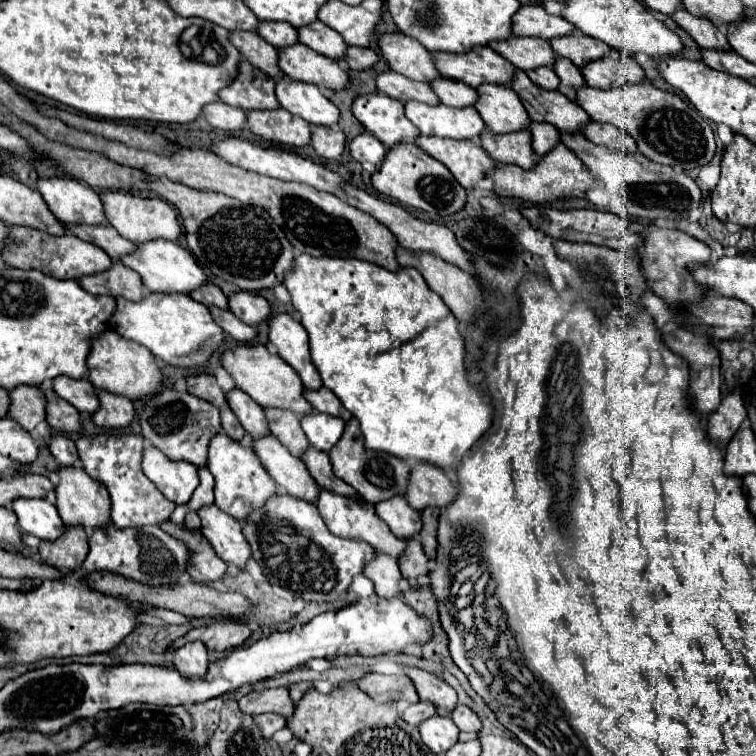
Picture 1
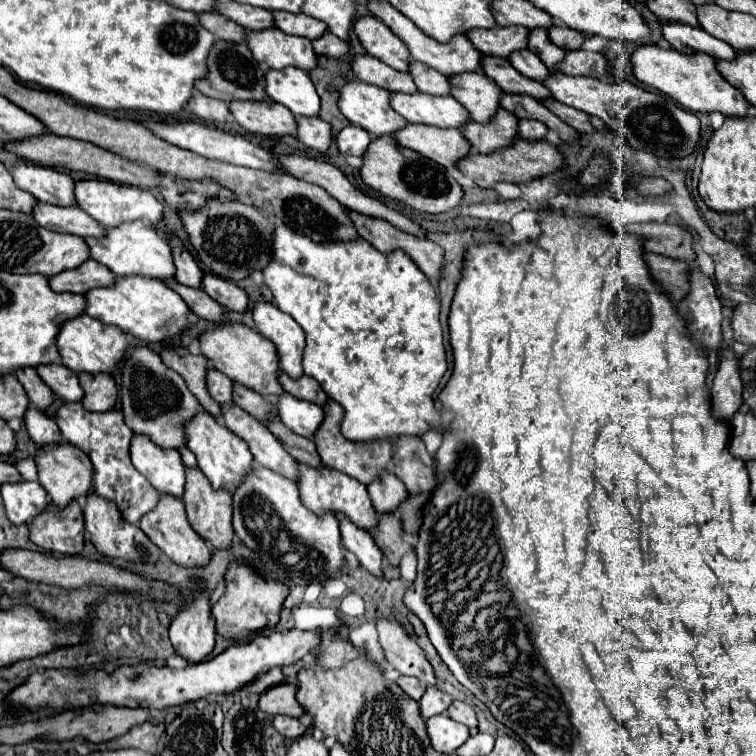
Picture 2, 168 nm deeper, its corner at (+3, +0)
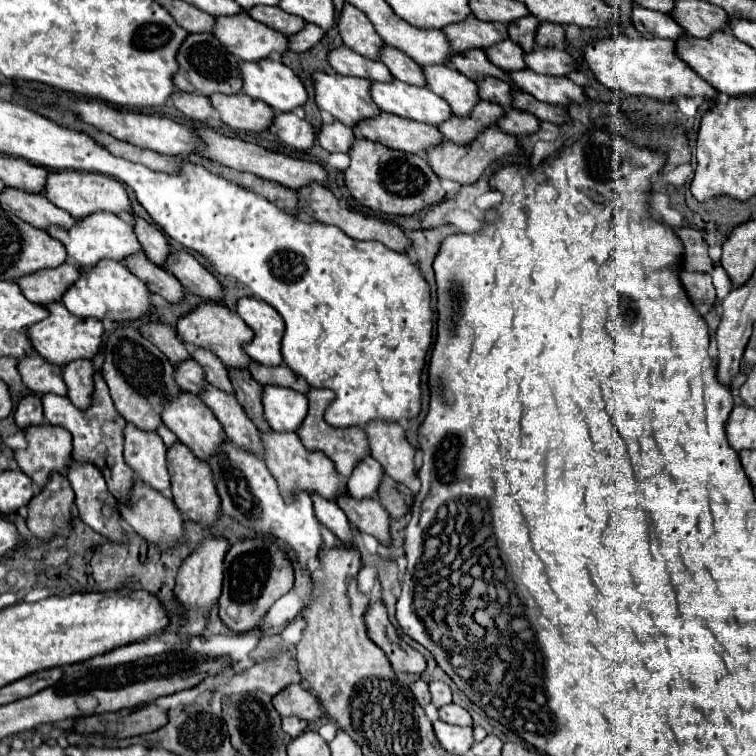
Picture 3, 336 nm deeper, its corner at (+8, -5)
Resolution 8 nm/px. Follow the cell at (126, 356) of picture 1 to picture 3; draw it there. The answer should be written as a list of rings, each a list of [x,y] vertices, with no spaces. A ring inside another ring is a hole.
[[[50,302],[50,304],[44,304],[44,308],[50,312],[48,318],[44,318],[42,322],[36,322],[34,326],[28,328],[28,338],[30,338],[30,344],[34,346],[34,350],[46,358],[48,362],[56,364],[56,366],[64,366],[72,360],[78,360],[78,358],[92,358],[98,348],[100,348],[100,342],[102,342],[102,322],[100,320],[94,320],[94,318],[78,318],[74,314],[70,314],[66,310],[64,304],[60,302]]]

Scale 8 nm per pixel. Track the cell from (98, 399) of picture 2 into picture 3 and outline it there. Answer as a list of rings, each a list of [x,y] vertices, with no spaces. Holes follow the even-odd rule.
[[[74,360],[72,364],[62,366],[62,378],[68,388],[68,398],[78,408],[86,408],[90,404],[90,396],[94,390],[94,368],[90,360]]]

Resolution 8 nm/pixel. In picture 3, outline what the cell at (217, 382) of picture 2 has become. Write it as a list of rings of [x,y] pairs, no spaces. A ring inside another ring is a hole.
[[[192,358],[182,360],[176,364],[176,382],[182,390],[188,390],[192,394],[198,394],[202,390],[202,386],[206,384],[206,376],[202,372],[202,366],[198,362],[194,362]]]

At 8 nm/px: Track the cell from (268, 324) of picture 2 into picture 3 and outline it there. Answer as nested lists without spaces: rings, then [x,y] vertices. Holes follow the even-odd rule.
[[[254,296],[240,298],[236,304],[236,312],[254,332],[252,342],[244,344],[242,350],[260,364],[266,366],[282,364],[280,354],[280,338],[284,332],[282,316],[270,304]]]

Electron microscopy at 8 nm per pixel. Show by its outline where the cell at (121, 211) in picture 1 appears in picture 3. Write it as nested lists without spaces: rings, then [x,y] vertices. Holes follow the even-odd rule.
[[[52,170],[44,184],[44,196],[74,218],[88,216],[90,212],[124,214],[130,210],[130,198],[128,198],[128,192],[124,190],[124,186],[114,178],[108,178],[104,174],[94,174],[94,172],[76,172],[76,170],[54,172]]]

